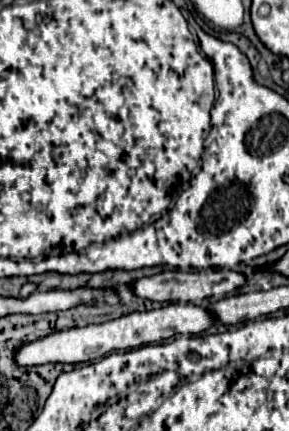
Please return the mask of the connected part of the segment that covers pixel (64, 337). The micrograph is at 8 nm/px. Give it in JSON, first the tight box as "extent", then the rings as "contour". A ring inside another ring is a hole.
{"extent":[17,302,213,366],"contour":[[[173,302],[159,310],[149,312],[133,312],[121,316],[117,320],[109,320],[105,324],[89,324],[83,328],[71,328],[63,332],[53,332],[33,344],[23,344],[17,350],[17,364],[19,366],[35,366],[35,364],[49,364],[49,362],[63,362],[63,364],[79,364],[79,362],[93,362],[103,358],[113,350],[127,350],[139,348],[145,344],[153,344],[159,340],[173,338],[175,334],[199,334],[213,324],[213,316],[201,306]]]}

